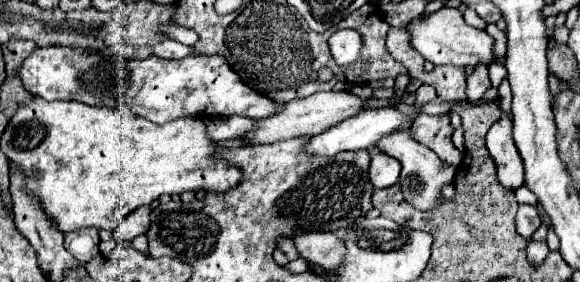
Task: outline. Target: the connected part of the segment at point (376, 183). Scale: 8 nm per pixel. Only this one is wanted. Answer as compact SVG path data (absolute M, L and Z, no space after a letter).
M372 152L372 162L370 162L370 182L374 188L388 188L398 182L400 176L400 166L394 158L382 152Z

